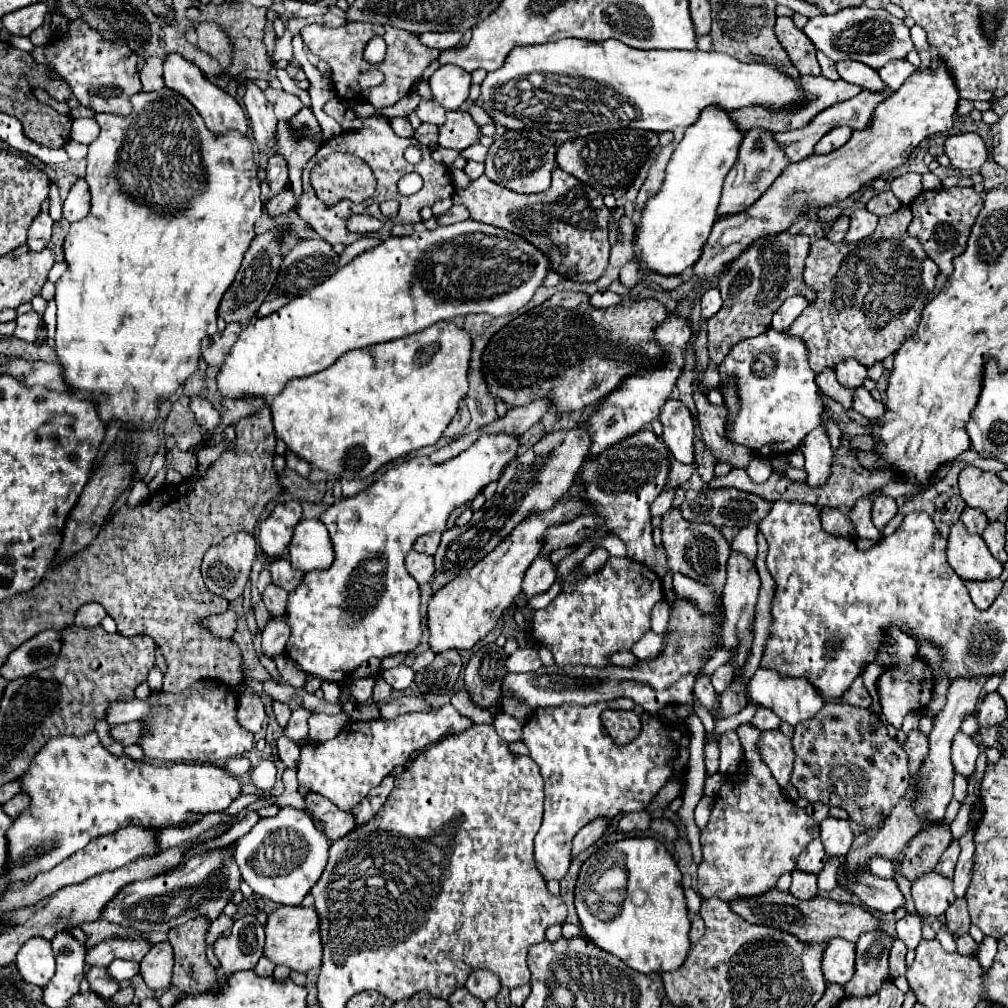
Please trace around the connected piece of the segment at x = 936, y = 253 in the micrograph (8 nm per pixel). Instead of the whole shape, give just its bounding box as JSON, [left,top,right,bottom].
[909,188,983,276]

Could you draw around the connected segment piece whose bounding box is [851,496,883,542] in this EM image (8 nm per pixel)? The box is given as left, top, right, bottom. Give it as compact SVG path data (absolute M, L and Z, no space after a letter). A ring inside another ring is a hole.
M869 496L855 502L853 512L851 512L851 522L855 524L855 528L859 532L859 538L867 538L867 540L873 540L873 542L879 542L883 538L883 532L879 532L873 526L873 522L871 522L871 502L869 502Z

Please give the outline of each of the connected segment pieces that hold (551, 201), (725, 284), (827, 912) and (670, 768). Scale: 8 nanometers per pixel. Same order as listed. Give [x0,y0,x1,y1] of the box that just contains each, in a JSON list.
[[453,166,611,282],[707,232,815,364],[731,890,881,942],[521,704,689,880]]

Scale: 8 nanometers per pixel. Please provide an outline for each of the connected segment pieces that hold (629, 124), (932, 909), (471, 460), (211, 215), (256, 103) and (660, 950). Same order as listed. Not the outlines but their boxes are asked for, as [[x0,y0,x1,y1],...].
[[479,38,809,144],[911,874,953,916],[283,434,517,682],[55,88,263,434],[245,80,277,146],[575,838,691,975]]

